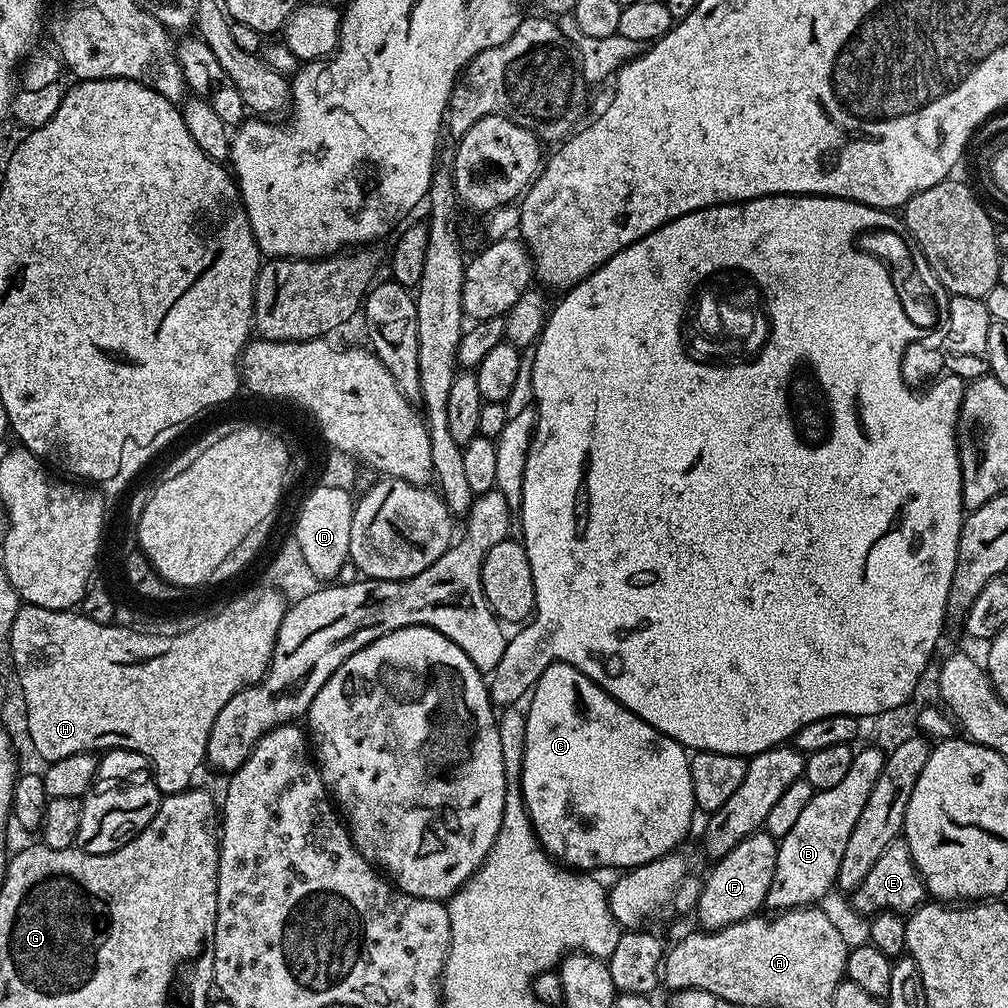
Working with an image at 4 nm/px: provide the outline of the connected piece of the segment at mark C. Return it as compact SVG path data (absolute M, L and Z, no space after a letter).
M552 662L548 668L536 680L536 689L531 689L528 708L524 712L526 718L526 742L524 743L524 757L522 758L522 770L520 771L520 789L524 795L524 805L528 811L528 817L536 836L540 839L540 845L553 860L572 870L596 870L592 868L620 868L619 870L631 870L654 862L662 858L667 852L675 852L680 844L688 836L692 828L692 819L698 816L696 799L694 798L694 782L690 774L689 749L684 748L674 738L662 734L654 726L650 726L642 718L638 718L629 710L617 702L613 696L600 688L586 674L582 674L574 666L563 662Z

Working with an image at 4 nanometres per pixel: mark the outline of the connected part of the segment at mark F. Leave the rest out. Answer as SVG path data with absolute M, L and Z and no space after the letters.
M761 830L742 838L730 854L726 854L721 860L715 861L711 866L712 873L709 874L708 880L703 881L700 889L700 897L696 899L694 916L700 919L699 927L704 930L715 930L725 928L734 922L742 922L746 918L757 915L764 908L764 899L770 890L770 882L774 882L774 866L778 858L778 840L775 836L769 836L767 832Z

